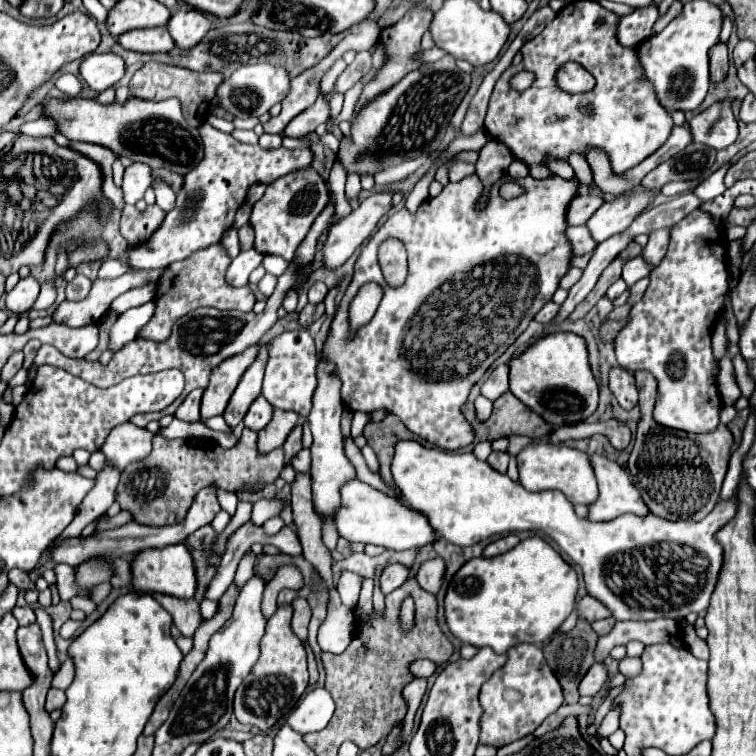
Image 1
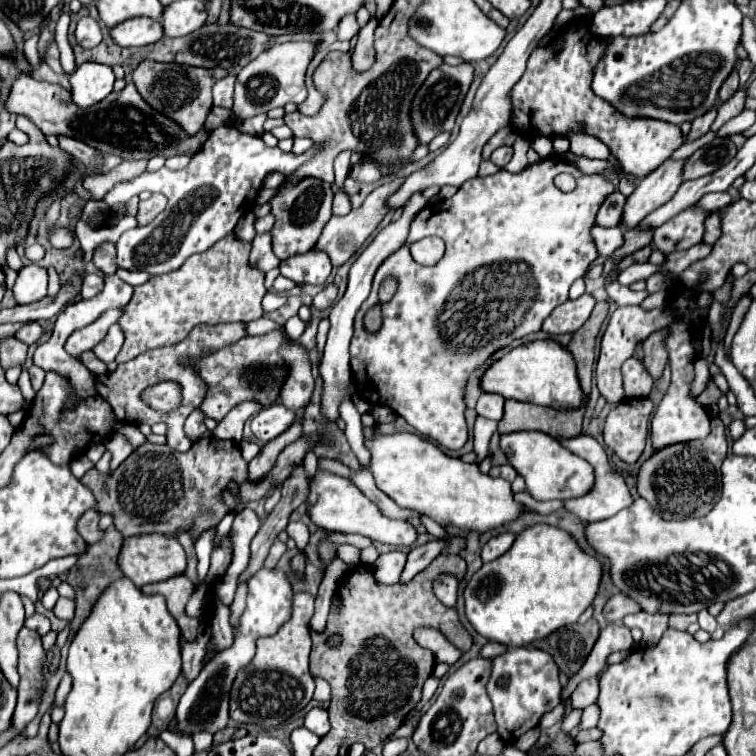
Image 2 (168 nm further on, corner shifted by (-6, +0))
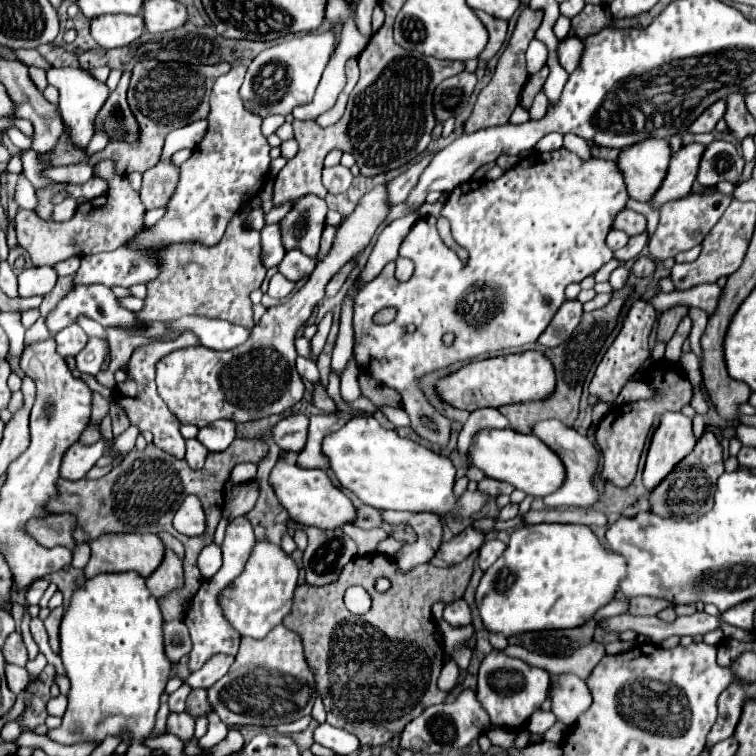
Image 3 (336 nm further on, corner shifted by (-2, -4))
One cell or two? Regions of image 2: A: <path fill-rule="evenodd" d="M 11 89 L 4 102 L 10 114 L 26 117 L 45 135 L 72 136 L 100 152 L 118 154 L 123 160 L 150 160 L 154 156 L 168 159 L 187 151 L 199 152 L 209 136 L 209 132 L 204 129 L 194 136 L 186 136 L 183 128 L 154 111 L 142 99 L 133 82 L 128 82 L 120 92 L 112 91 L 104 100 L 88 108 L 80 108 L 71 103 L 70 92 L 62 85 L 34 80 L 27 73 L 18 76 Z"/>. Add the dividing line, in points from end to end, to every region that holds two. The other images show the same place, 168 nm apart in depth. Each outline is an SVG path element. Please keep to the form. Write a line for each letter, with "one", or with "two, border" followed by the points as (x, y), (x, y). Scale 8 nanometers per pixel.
A: one

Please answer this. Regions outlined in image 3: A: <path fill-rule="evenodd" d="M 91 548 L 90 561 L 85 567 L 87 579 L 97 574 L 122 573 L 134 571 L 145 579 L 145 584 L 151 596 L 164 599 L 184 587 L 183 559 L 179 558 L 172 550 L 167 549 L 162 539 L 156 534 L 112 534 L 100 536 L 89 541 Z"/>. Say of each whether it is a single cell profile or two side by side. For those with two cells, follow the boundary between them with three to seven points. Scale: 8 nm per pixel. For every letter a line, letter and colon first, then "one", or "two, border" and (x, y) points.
A: two, border (166, 548), (163, 560), (153, 572), (144, 578)

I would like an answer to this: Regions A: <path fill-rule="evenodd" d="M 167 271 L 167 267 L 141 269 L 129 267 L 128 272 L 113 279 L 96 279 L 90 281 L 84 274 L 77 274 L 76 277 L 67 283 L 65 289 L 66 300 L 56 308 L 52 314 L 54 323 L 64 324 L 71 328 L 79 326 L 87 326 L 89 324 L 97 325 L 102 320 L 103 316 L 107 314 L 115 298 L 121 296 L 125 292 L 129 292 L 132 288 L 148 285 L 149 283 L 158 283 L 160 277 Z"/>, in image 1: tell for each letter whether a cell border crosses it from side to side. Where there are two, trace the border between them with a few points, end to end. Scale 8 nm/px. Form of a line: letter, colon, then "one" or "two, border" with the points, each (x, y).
A: two, border (92, 281), (89, 291), (82, 299), (66, 300)

